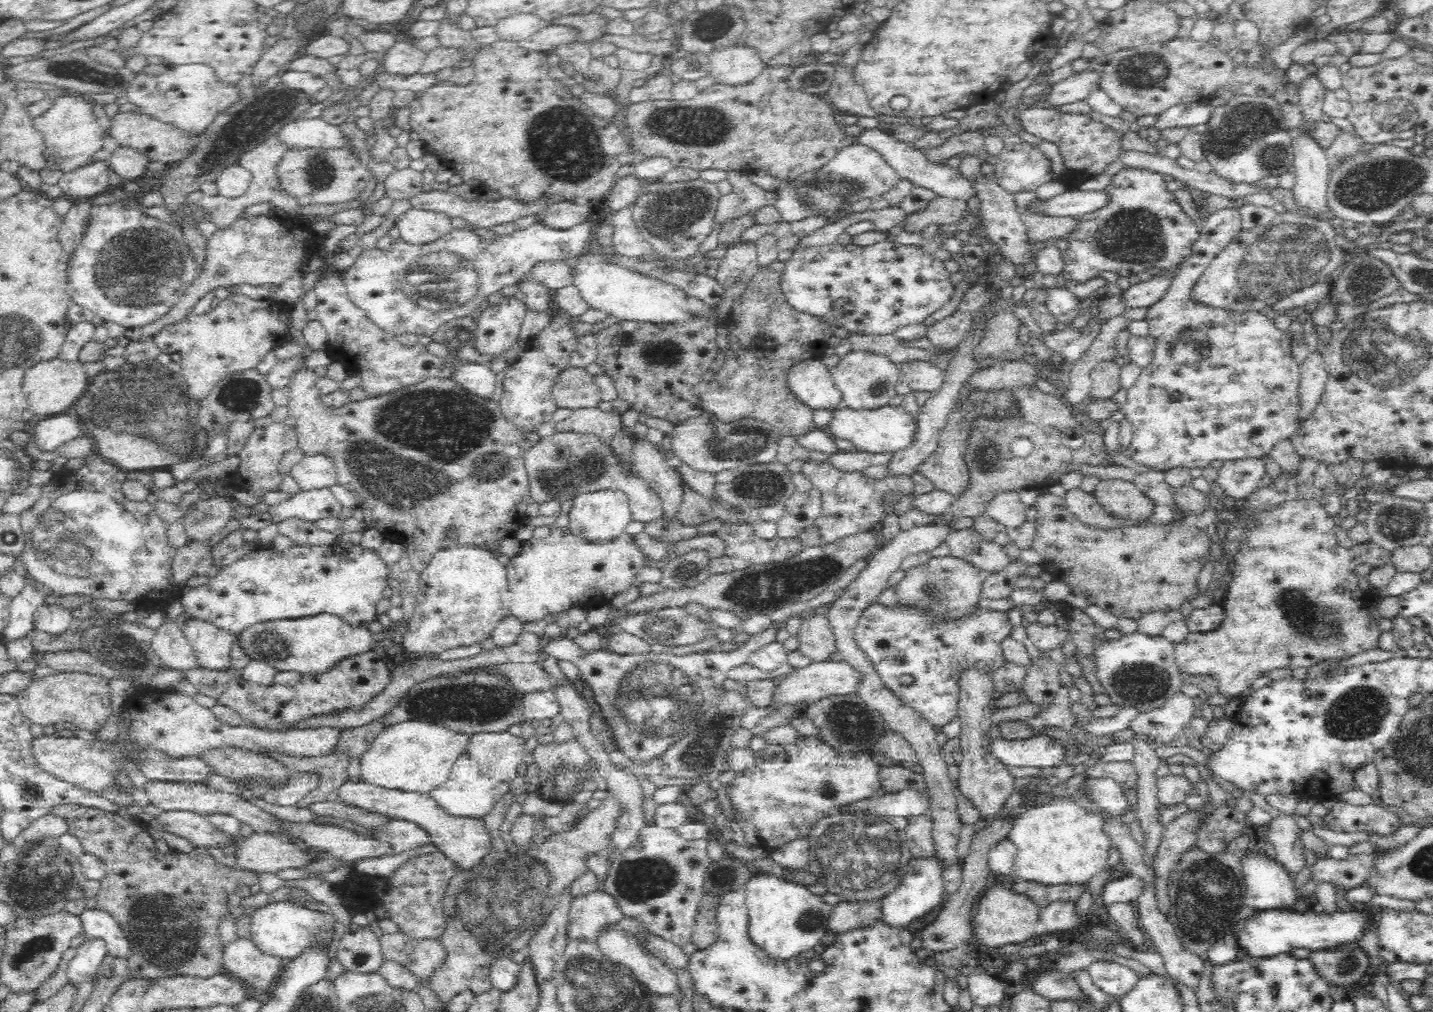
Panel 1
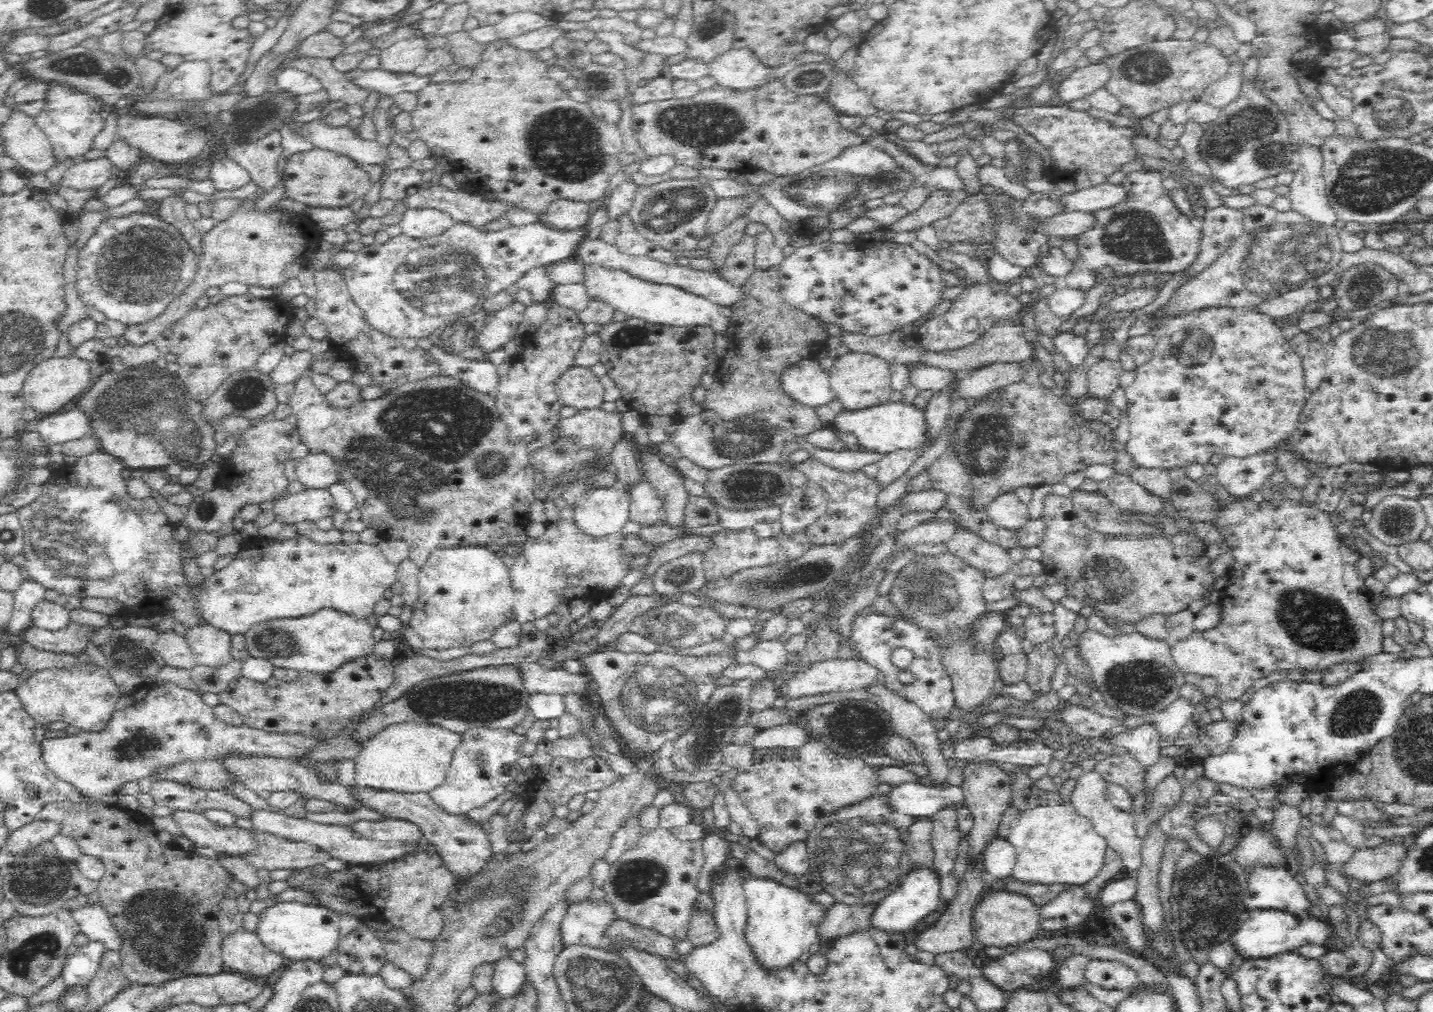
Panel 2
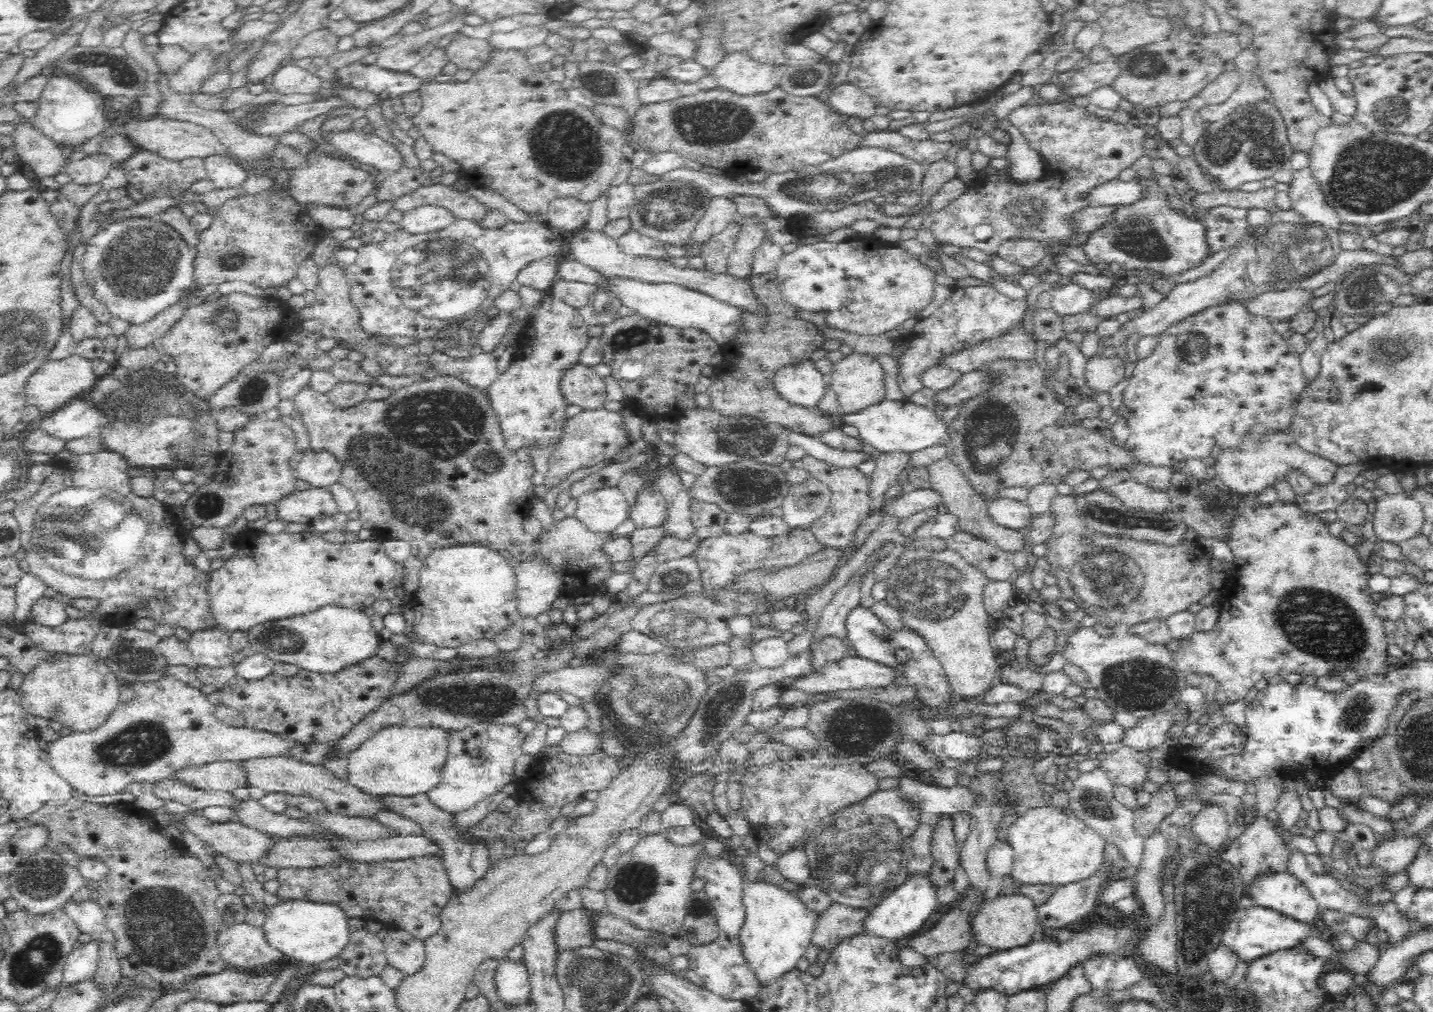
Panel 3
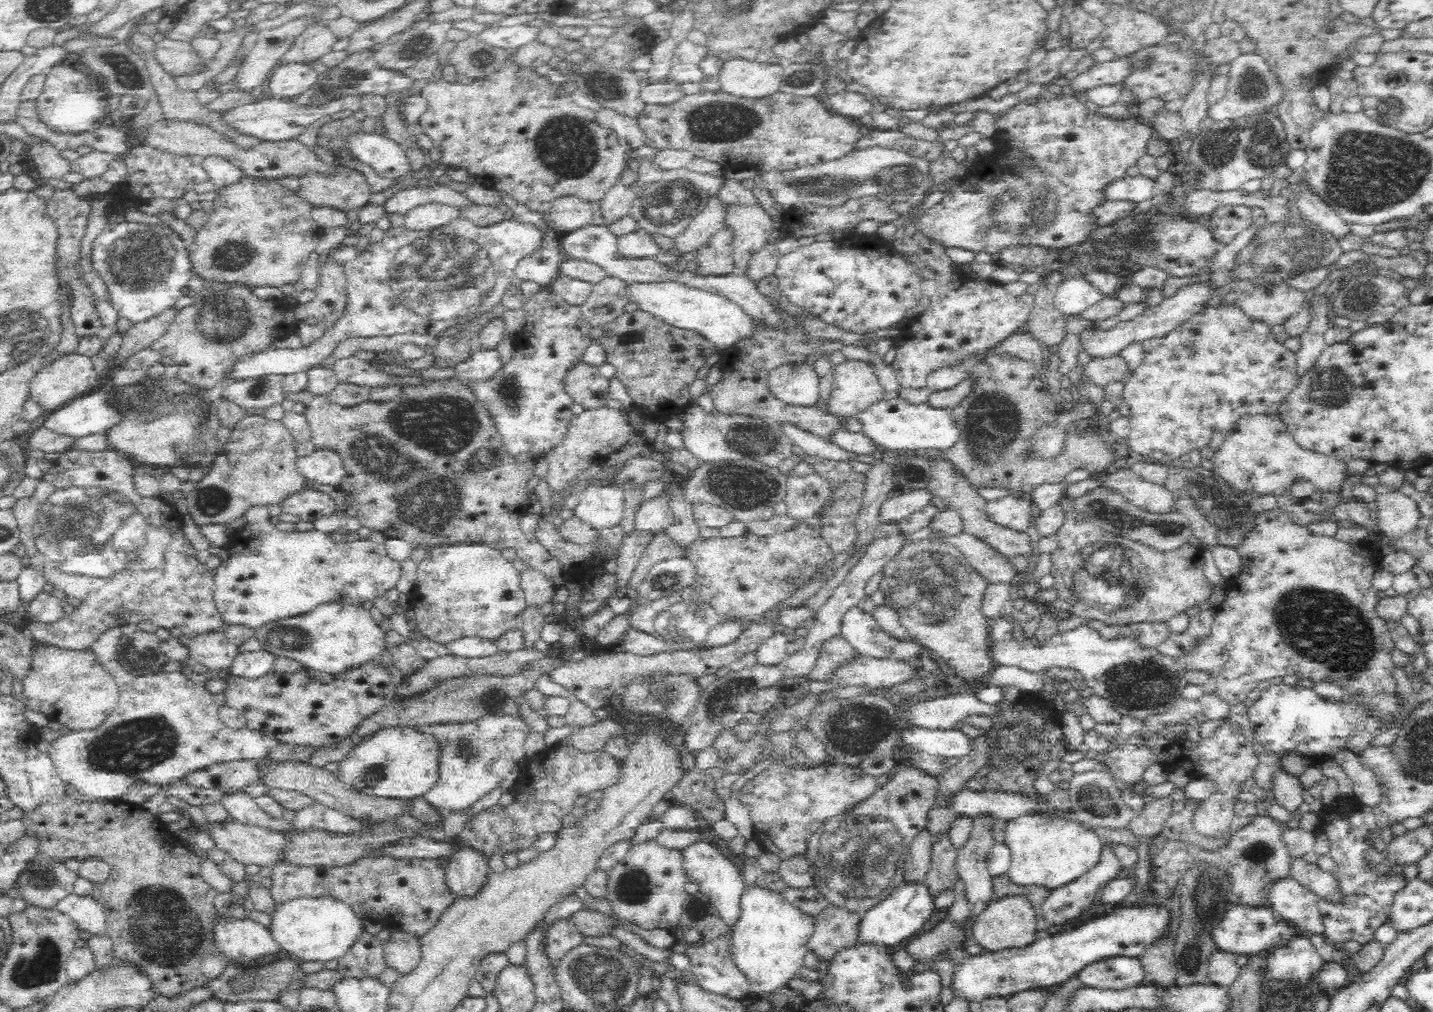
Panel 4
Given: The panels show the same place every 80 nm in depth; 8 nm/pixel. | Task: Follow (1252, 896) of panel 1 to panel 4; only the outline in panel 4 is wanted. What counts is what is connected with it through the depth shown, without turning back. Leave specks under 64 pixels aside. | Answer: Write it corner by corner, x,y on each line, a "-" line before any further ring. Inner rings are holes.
1290,876
1273,884
1269,894
1270,903
1276,909
1276,913
1280,915
1280,919
1292,924
1297,933
1310,937
1313,935
1322,936
1326,927
1324,927
1324,921
1322,921
1317,906
1317,894
1312,892
1312,889
1306,888

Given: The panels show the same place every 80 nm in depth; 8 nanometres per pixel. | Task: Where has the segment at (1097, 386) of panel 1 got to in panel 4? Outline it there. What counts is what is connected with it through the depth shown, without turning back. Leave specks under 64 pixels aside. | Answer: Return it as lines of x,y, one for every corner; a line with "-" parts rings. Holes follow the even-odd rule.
1120,355
1103,359
1092,359
1085,364
1085,378
1096,386
1105,387
1114,381
1120,381
1128,372
1126,360

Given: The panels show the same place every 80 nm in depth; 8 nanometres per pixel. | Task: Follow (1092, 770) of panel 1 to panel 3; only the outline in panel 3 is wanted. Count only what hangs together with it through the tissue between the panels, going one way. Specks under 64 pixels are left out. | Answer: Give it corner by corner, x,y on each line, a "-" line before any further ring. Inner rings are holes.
1120,744
1107,749
1107,756
1099,768
1106,771
1115,785
1141,789
1149,770
1150,756
1146,750

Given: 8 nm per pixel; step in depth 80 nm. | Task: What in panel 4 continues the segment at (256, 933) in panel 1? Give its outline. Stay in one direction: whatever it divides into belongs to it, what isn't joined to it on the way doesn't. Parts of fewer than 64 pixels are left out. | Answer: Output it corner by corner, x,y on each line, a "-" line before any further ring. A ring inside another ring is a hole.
334,896
301,897
275,910
269,930
282,952
290,954
292,958
326,963
342,958
366,934
365,921
366,918
358,916
350,904

